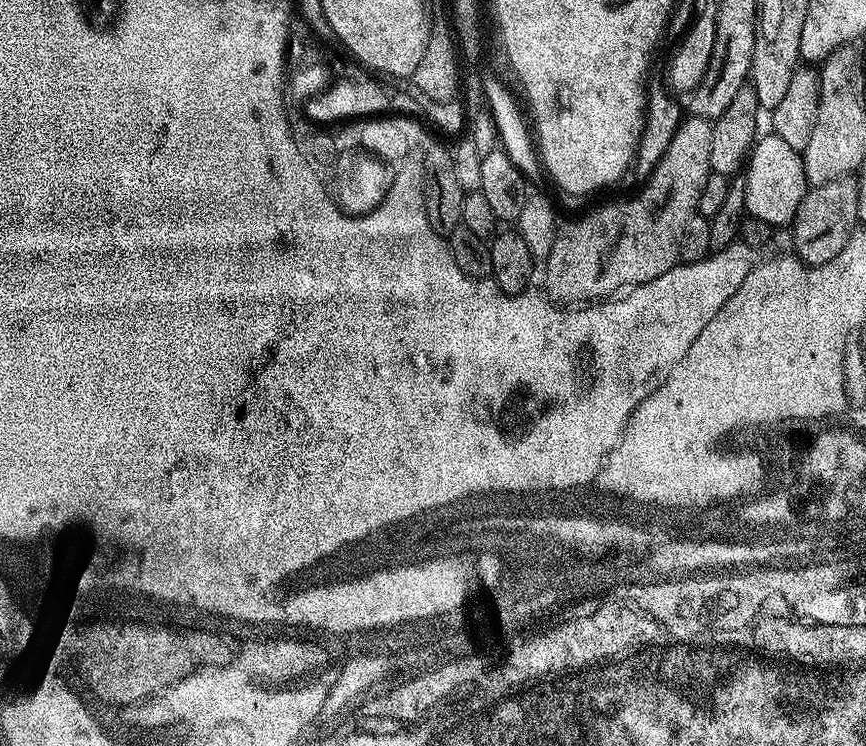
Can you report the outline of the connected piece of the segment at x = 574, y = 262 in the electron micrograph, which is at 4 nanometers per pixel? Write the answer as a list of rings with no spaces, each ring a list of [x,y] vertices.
[[[694,115],[681,119],[674,138],[670,138],[670,146],[666,146],[666,154],[662,154],[658,166],[654,166],[654,170],[643,181],[644,189],[633,200],[608,204],[605,208],[566,225],[565,228],[563,225],[557,231],[554,250],[550,250],[546,261],[548,269],[544,272],[545,278],[548,279],[546,292],[553,301],[576,306],[581,302],[612,298],[625,290],[639,288],[646,282],[654,282],[654,278],[666,274],[677,264],[680,260],[680,239],[683,231],[686,230],[690,218],[697,215],[696,207],[698,198],[702,198],[702,186],[706,186],[706,178],[713,173],[710,166],[712,126],[713,121]]]

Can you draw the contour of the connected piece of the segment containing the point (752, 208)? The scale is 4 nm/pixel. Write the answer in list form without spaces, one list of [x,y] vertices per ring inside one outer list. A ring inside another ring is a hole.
[[[774,134],[767,135],[761,135],[756,143],[752,145],[751,153],[746,161],[746,171],[743,173],[743,176],[745,176],[744,181],[742,181],[744,206],[747,215],[762,218],[762,222],[773,226],[779,226],[779,224],[788,226],[796,219],[798,206],[802,206],[804,196],[808,193],[810,187],[804,169],[804,157],[794,150],[794,146],[782,142],[782,138],[778,138]]]

